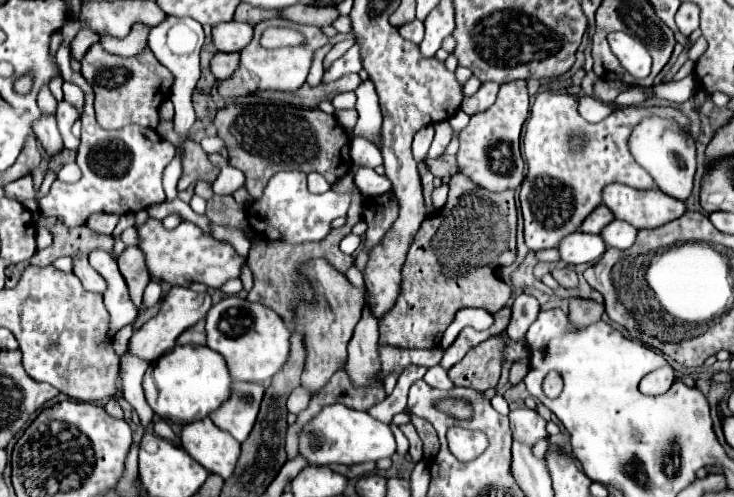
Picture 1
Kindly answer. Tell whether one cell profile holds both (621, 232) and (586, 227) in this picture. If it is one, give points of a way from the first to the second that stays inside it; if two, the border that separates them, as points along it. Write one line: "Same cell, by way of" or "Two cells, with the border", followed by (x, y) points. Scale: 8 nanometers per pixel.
Two cells, with the border (599, 235), (604, 230), (604, 227), (608, 226), (608, 223), (611, 223), (615, 220)

